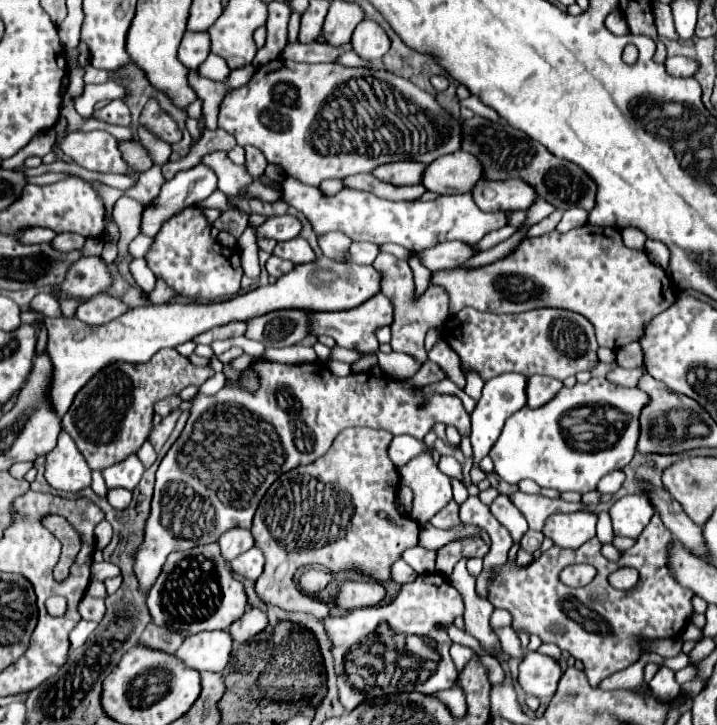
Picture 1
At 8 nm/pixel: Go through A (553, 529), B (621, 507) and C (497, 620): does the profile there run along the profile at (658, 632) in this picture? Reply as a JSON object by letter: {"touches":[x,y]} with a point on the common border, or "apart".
{"A":{"touches":[574,548]},"B":{"touches":[646,526]},"C":{"touches":[506,611]}}

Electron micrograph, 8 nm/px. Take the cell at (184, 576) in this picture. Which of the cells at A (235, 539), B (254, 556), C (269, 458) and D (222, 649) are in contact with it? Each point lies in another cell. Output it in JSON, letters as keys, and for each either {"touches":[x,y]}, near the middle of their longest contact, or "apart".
{"A":{"touches":[222,552]},"B":{"touches":[234,572]},"C":{"touches":[172,552]},"D":{"touches":[206,630]}}

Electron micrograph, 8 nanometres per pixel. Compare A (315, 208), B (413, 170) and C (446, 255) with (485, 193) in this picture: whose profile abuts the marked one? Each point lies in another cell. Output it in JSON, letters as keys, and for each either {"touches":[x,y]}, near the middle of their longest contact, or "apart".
{"A":{"touches":[481,208]},"B":"apart","C":"apart"}

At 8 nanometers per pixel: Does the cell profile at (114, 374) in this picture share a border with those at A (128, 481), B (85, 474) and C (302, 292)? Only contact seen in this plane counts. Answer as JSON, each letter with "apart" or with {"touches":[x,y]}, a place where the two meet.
{"A":{"touches":[118,462]},"B":{"touches":[78,450]},"C":{"touches":[112,364]}}

